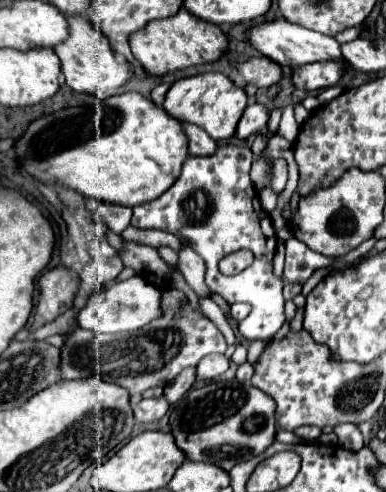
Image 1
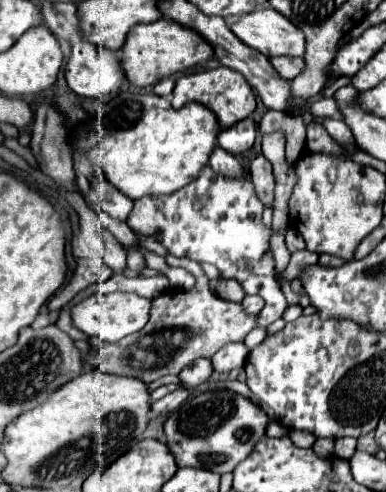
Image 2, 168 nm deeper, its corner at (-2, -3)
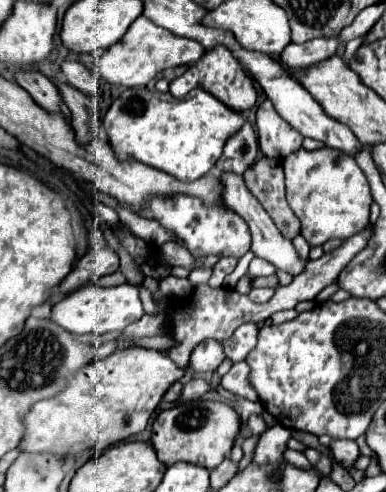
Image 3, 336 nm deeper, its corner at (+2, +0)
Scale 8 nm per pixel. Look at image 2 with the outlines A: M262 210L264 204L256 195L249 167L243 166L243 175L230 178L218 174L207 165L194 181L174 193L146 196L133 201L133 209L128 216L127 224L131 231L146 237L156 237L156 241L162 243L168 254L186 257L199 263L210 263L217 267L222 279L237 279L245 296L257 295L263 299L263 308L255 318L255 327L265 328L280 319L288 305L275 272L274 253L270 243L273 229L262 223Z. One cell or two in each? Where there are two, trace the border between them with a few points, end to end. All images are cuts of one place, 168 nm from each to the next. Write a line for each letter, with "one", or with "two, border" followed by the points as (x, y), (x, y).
A: one

